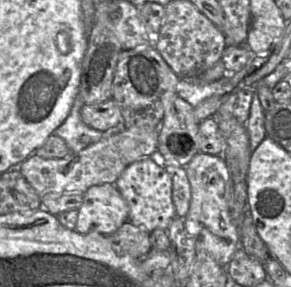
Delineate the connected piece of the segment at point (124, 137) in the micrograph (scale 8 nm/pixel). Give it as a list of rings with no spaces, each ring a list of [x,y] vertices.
[[[119,123],[104,132],[98,142],[78,153],[60,159],[45,159],[33,153],[19,165],[19,170],[41,198],[48,194],[84,193],[95,185],[115,184],[127,166],[150,157],[158,150],[158,135],[159,130],[126,129]]]

